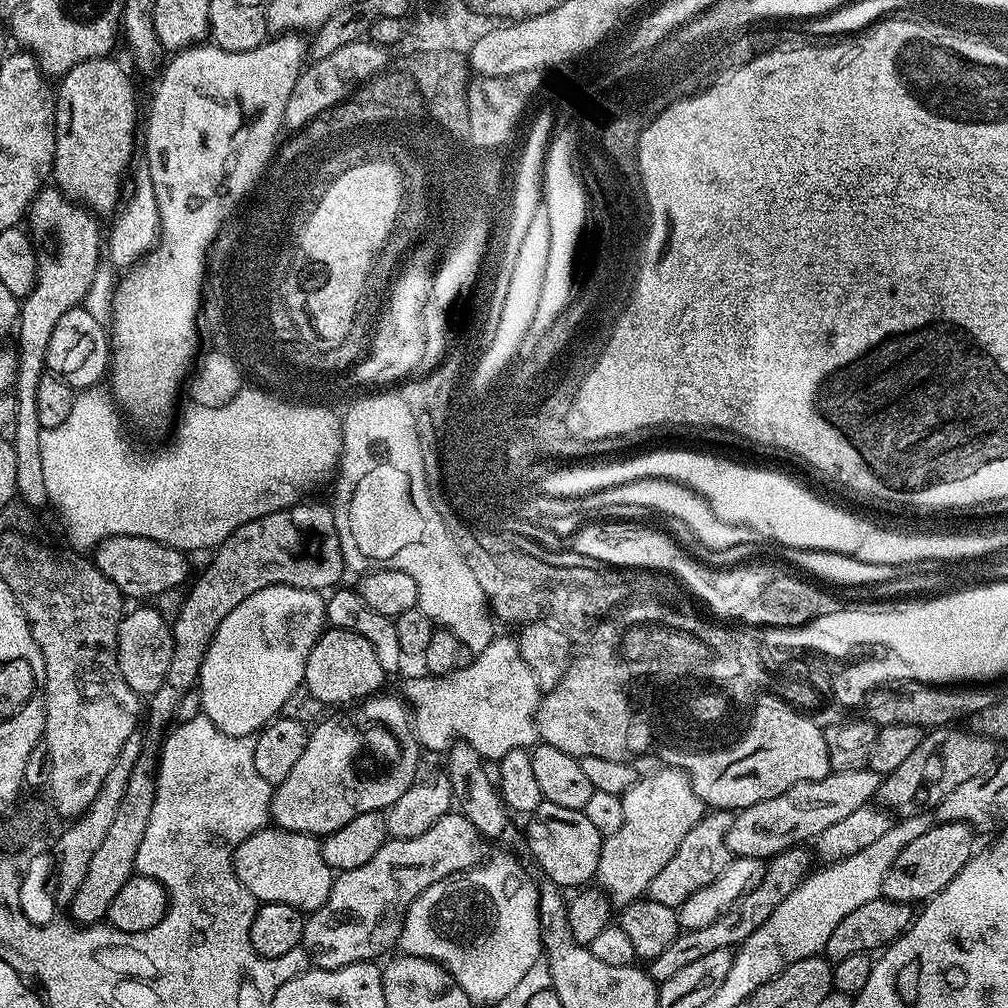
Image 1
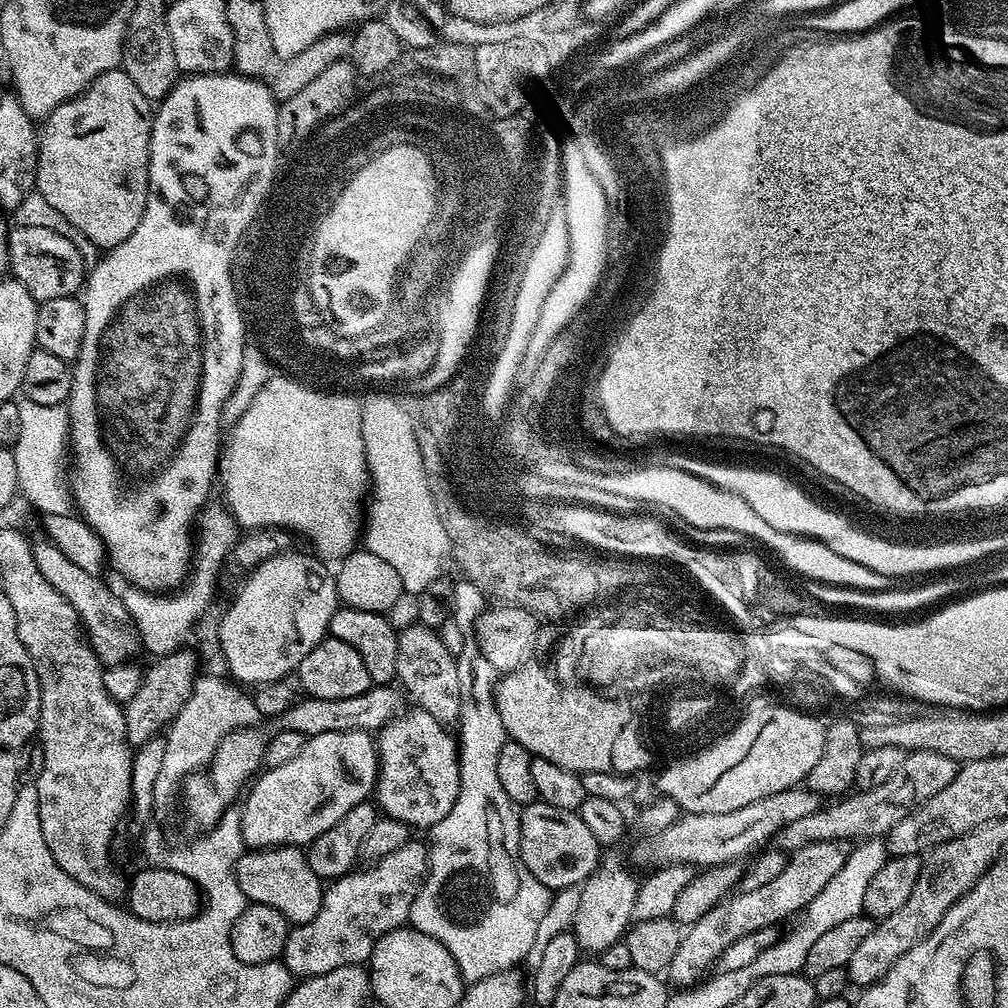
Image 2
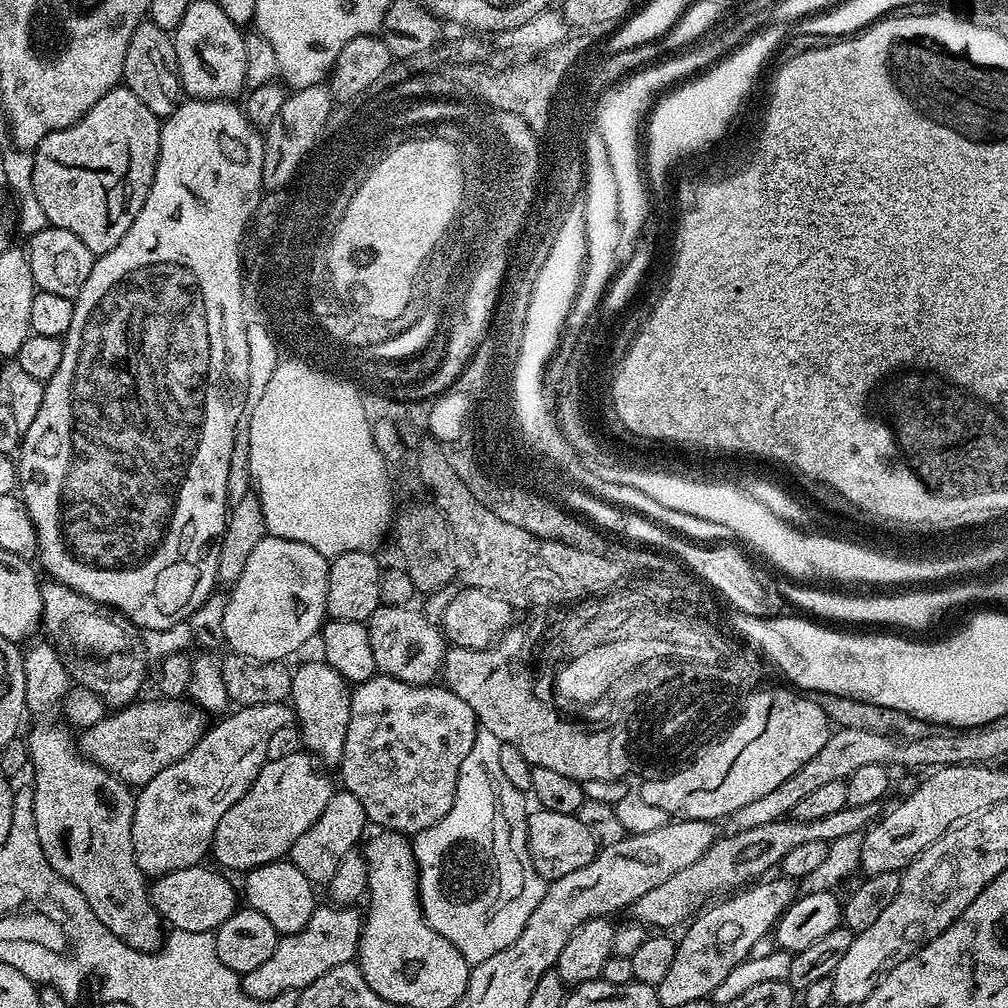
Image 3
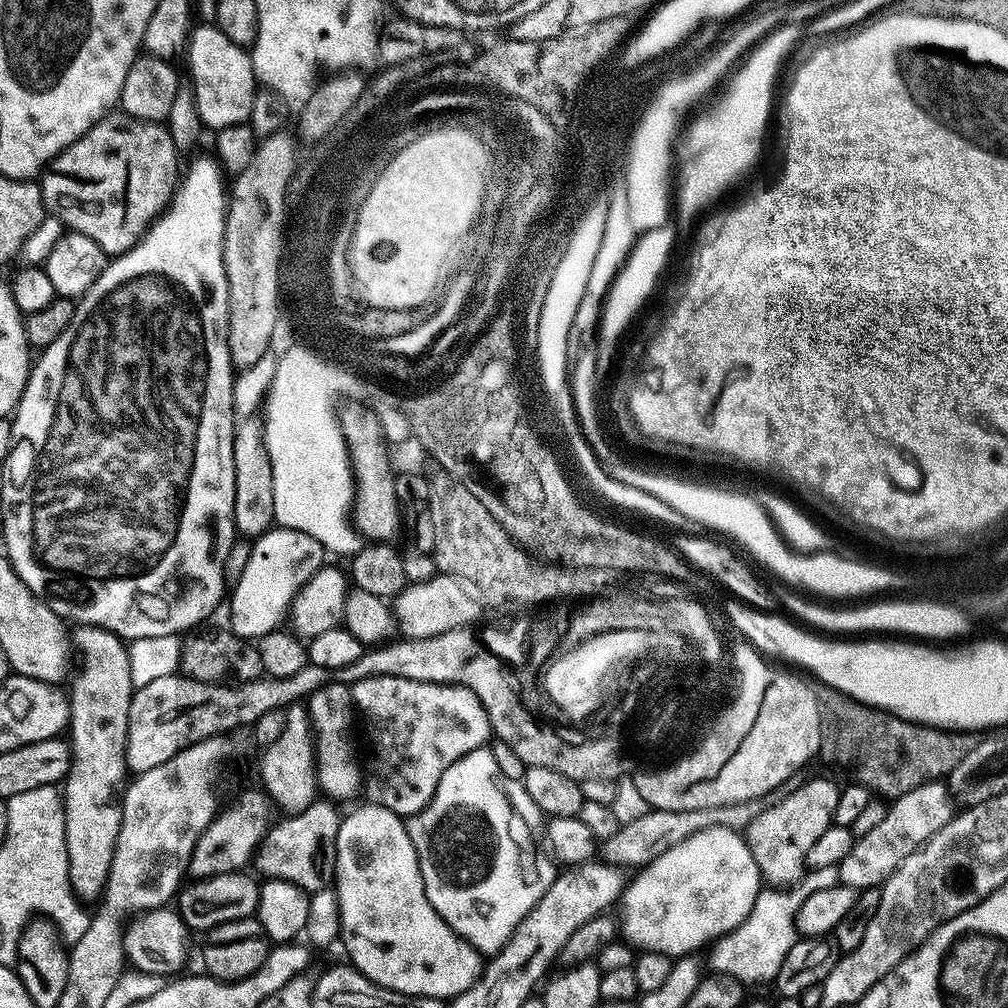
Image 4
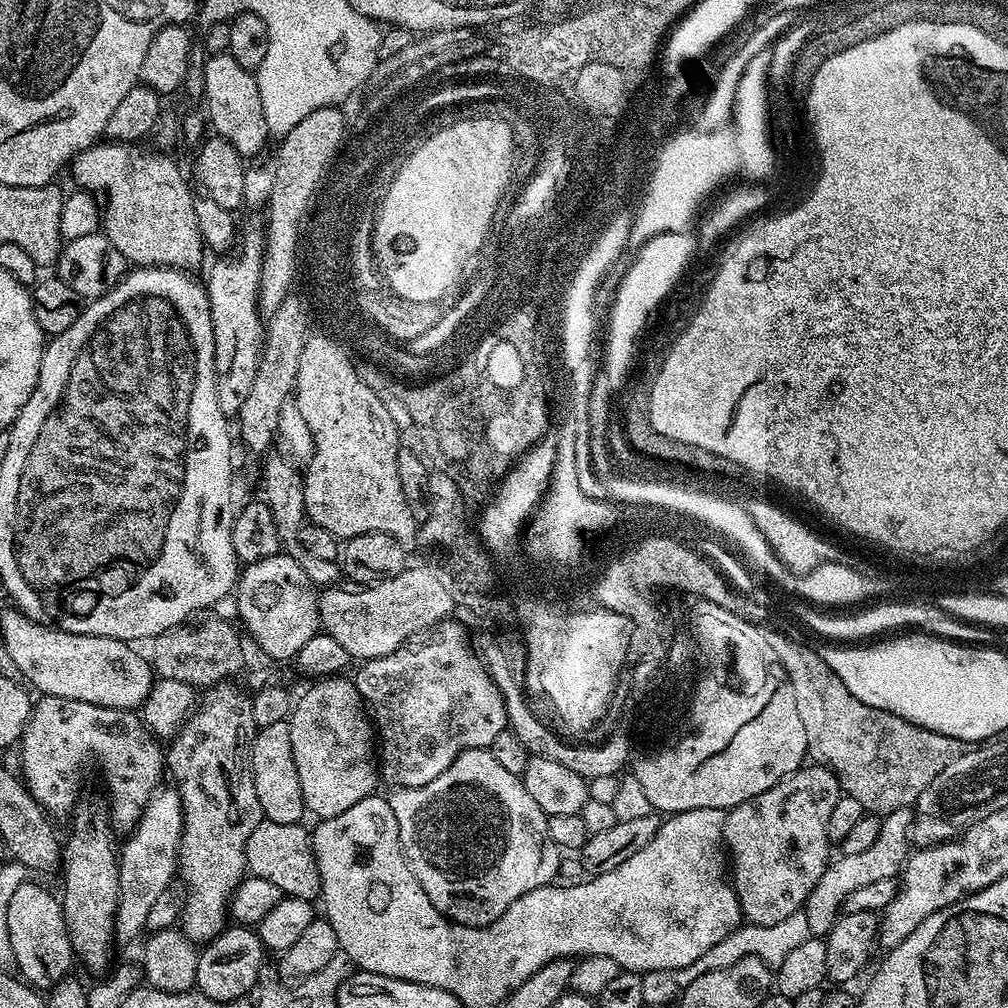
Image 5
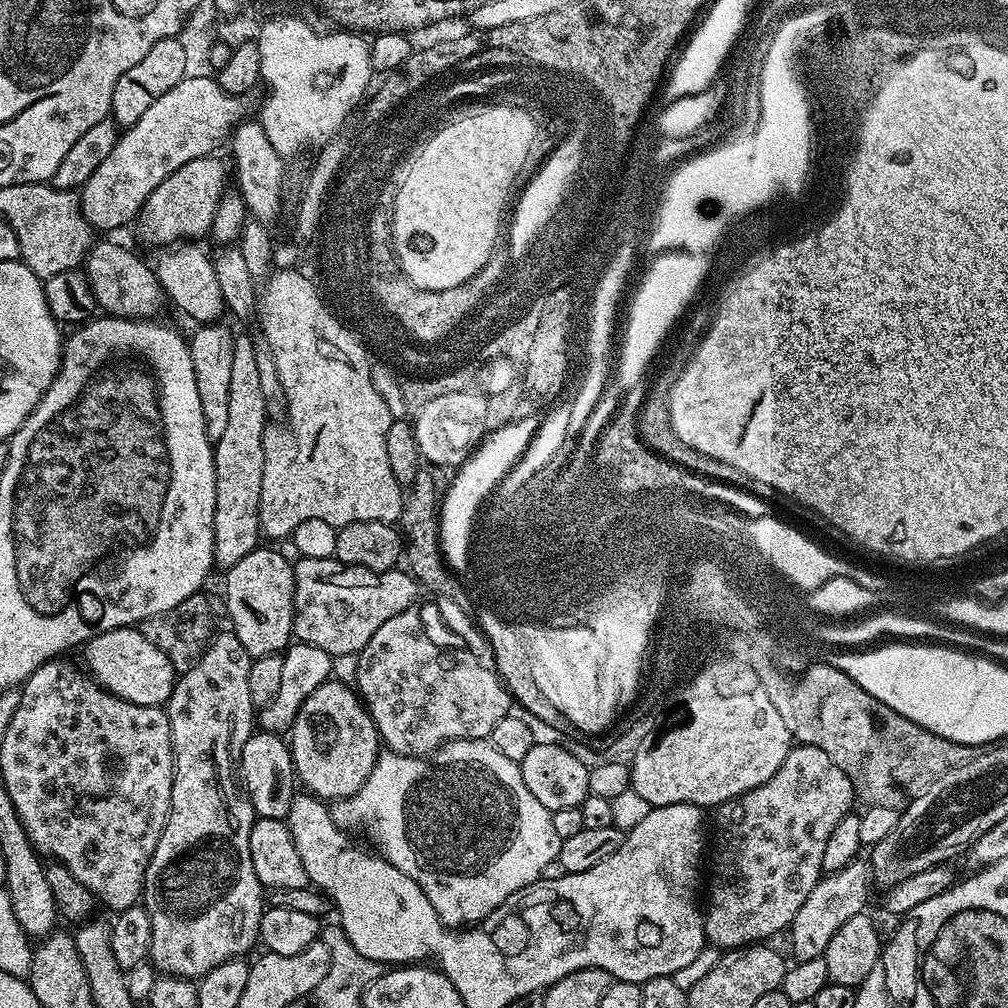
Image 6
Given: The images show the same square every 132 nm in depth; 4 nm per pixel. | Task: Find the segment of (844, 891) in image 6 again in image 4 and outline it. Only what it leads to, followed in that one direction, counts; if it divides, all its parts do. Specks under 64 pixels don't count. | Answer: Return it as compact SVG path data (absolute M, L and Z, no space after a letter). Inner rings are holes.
M931 780L929 784L923 784L906 794L895 797L888 804L886 818L882 818L882 822L878 822L878 826L874 826L874 830L870 830L870 834L857 836L850 854L846 854L846 858L842 858L839 867L840 883L861 890L880 888L884 881L890 878L890 874L894 874L894 870L898 870L898 866L902 866L902 862L906 858L910 858L910 854L914 854L914 850L918 850L918 846L922 846L922 842L926 842L926 838L938 834L938 830L942 830L942 826L946 826L946 822L950 822L953 815L954 797L947 783L940 780Z

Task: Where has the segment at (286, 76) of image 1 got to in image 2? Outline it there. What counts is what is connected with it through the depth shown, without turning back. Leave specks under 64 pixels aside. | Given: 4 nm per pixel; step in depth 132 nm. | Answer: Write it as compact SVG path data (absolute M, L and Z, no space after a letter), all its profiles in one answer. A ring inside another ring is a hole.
M235 70L226 72L201 72L199 74L188 74L183 78L177 79L176 85L170 90L170 94L166 94L163 100L159 101L158 107L155 109L152 117L152 137L150 138L150 162L148 163L148 201L146 202L146 210L142 214L142 218L138 222L138 226L134 230L134 234L130 234L130 238L126 238L126 242L122 242L118 246L107 249L103 253L104 256L96 265L91 265L90 271L86 276L86 283L82 288L82 303L84 305L84 314L86 316L86 328L82 334L82 346L78 350L76 359L71 365L72 369L72 385L68 387L68 398L66 401L66 411L68 413L68 427L70 429L70 456L76 461L71 461L70 464L70 496L80 509L79 515L82 517L84 523L90 525L95 530L96 536L104 544L104 551L106 553L106 560L109 565L112 564L121 572L122 575L128 579L127 583L131 587L139 588L146 592L155 592L157 594L168 594L180 587L184 583L192 562L192 549L194 547L194 521L196 513L209 503L210 496L208 491L211 490L212 484L214 488L214 481L218 476L218 461L222 451L222 423L220 415L223 412L223 404L226 399L231 396L231 392L235 389L239 374L243 368L243 358L246 349L245 333L243 330L243 314L240 303L237 300L236 286L232 278L232 265L236 258L236 236L240 236L240 228L244 228L244 224L248 224L248 219L252 216L252 208L256 208L256 204L260 204L260 196L264 196L264 188L268 188L268 180L272 180L272 164L274 158L278 154L276 148L276 131L281 131L282 125L280 123L280 113L278 111L278 101L272 96L267 83L263 79L253 78L251 76L241 75Z

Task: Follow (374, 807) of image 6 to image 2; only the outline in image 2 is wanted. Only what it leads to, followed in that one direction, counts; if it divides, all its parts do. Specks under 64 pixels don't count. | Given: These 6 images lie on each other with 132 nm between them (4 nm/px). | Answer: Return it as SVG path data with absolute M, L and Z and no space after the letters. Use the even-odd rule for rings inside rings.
M480 716L468 719L465 717L463 724L464 731L458 734L458 759L460 761L458 798L454 802L454 810L450 810L450 814L446 814L446 818L442 818L442 822L438 822L430 830L432 840L430 839L428 850L428 875L425 876L424 882L420 886L419 894L414 898L408 918L411 927L434 938L439 944L446 946L446 950L450 950L460 971L460 979L471 982L486 978L495 972L507 972L515 969L519 960L527 961L528 952L534 946L534 938L538 938L538 925L546 914L546 906L550 906L553 893L546 886L542 886L542 882L538 882L538 878L534 878L534 874L530 874L530 870L526 870L526 866L520 860L520 814L517 805L513 804L510 798L506 798L506 790L502 790L502 786L498 782L498 754L502 751L506 739L505 733L500 730L495 730L496 732L486 730L486 724Z

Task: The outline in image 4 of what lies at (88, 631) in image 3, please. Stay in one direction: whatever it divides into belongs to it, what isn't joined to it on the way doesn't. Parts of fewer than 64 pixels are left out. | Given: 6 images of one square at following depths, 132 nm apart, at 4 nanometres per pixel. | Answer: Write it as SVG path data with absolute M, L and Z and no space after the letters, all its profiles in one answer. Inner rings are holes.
M77 624L71 629L70 644L78 657L78 663L70 676L68 697L68 726L72 765L62 781L64 797L64 825L66 826L66 854L72 889L81 902L101 899L108 884L110 862L114 858L114 846L118 842L118 830L122 826L122 797L130 773L126 762L126 734L130 722L130 702L134 691L130 682L130 658L128 644L110 630Z

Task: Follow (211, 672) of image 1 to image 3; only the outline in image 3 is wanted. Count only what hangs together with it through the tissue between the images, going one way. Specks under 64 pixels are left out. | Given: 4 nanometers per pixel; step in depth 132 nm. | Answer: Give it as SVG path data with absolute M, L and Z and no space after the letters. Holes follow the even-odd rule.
M264 535L251 551L250 558L246 559L242 576L227 593L224 644L233 653L246 656L251 661L287 661L288 656L294 655L312 635L313 639L326 623L329 567L329 557L318 554L318 550L314 550L314 546L306 546L306 542Z

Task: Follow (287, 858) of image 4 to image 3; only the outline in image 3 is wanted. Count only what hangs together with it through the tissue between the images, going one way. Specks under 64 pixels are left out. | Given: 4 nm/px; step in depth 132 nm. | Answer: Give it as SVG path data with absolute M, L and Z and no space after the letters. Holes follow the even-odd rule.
M343 790L333 791L324 813L314 822L314 826L310 826L310 830L306 830L306 834L302 834L302 838L298 838L298 842L294 842L290 853L292 864L298 866L298 870L302 870L313 885L327 885L328 880L334 878L334 870L338 870L338 862L342 862L342 858L346 858L346 854L361 843L360 835L364 832L364 824L368 823L362 802L358 802L354 794Z

